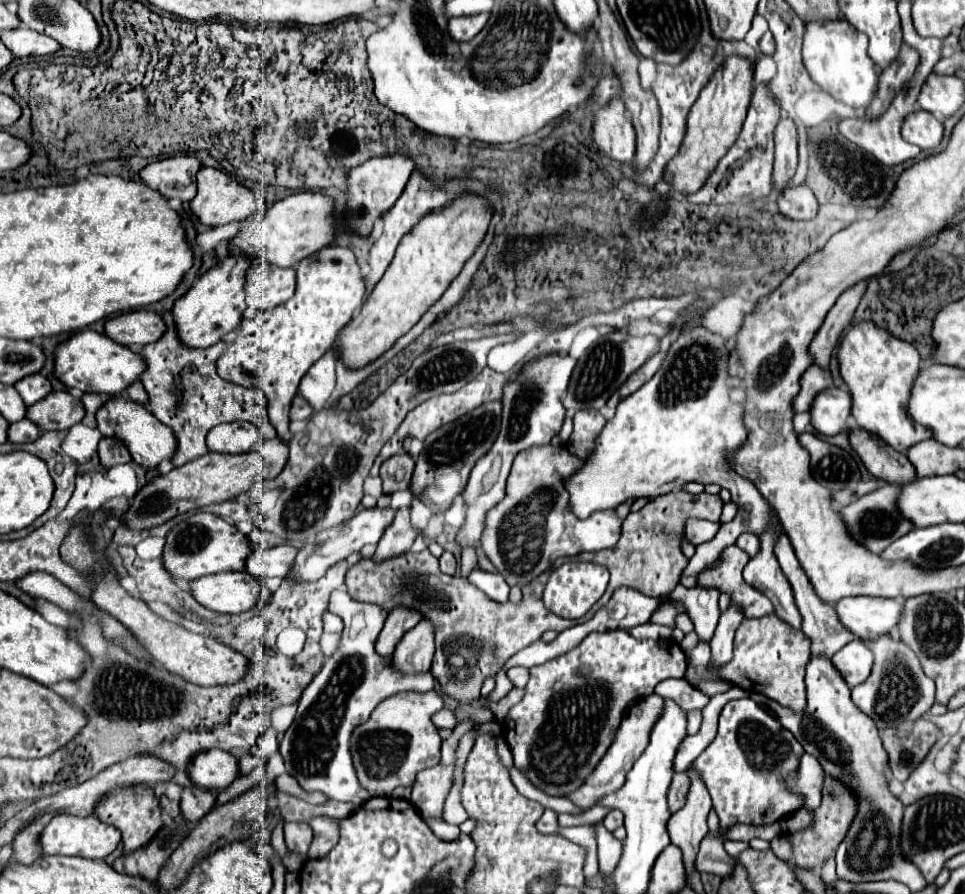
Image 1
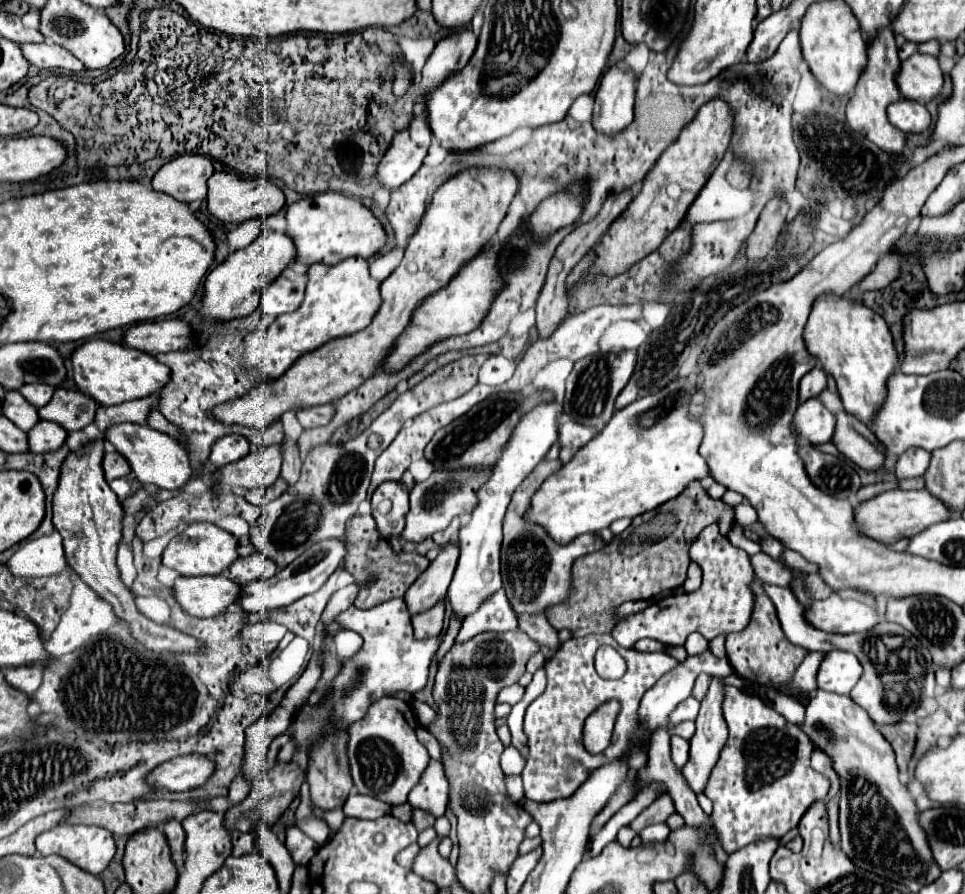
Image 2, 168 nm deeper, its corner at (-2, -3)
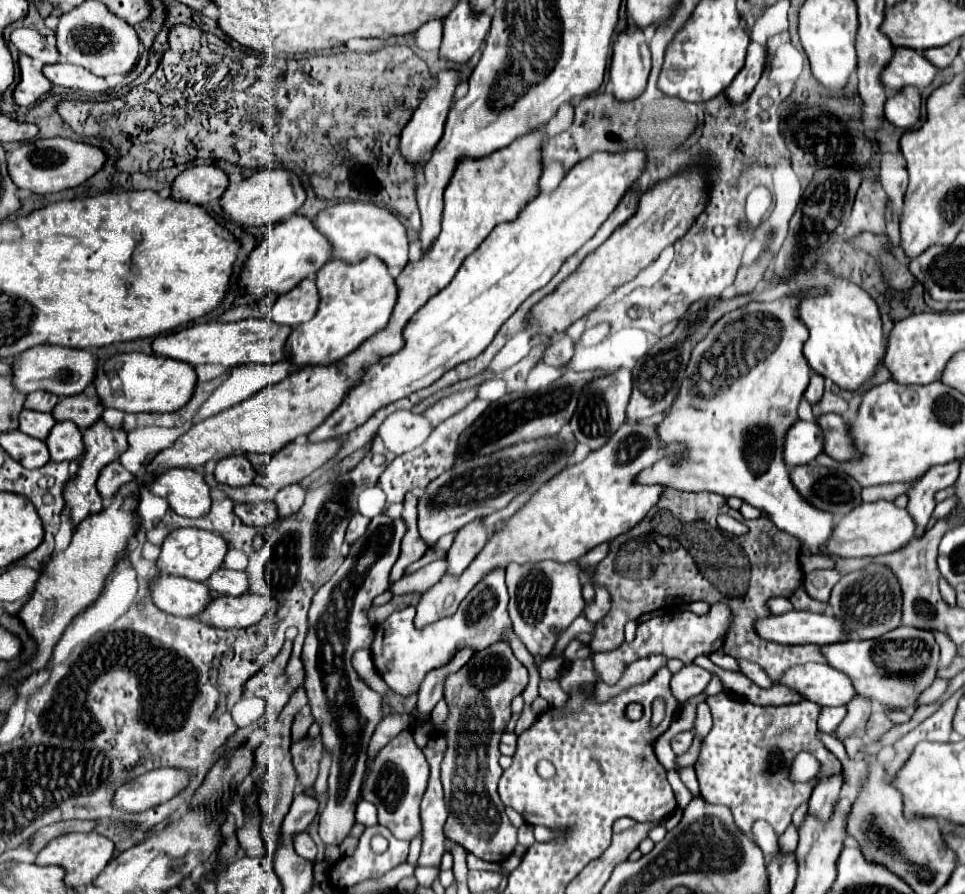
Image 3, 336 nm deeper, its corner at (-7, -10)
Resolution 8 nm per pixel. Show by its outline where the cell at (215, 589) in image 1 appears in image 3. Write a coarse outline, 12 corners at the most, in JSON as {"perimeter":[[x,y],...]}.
{"perimeter":[[160,574],[152,598],[168,614],[196,618],[212,602],[202,582]]}

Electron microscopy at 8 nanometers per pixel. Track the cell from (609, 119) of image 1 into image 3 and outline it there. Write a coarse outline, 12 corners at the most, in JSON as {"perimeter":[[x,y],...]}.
{"perimeter":[[628,26],[614,42],[610,90],[634,100],[646,90],[650,50]]}

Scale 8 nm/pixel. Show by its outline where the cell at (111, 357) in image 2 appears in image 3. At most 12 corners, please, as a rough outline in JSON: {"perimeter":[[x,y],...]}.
{"perimeter":[[140,352],[96,368],[106,408],[168,412],[188,402],[190,364]]}

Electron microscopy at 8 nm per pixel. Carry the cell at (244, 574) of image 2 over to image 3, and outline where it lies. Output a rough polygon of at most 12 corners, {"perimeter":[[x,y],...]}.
{"perimeter":[[222,568],[206,584],[216,594],[248,592],[246,570]]}

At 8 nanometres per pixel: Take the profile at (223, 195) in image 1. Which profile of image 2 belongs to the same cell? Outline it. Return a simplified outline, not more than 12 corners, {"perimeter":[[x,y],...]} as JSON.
{"perimeter":[[213,173],[207,209],[221,221],[265,219],[285,205],[267,177]]}

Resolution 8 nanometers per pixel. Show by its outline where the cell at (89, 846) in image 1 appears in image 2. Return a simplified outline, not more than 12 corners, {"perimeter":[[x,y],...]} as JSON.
{"perimeter":[[65,825],[41,833],[39,855],[99,875],[115,855],[111,831]]}

